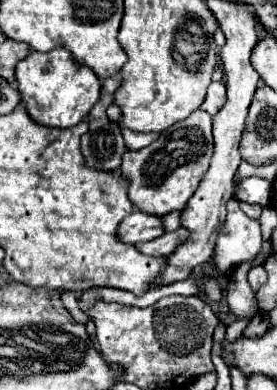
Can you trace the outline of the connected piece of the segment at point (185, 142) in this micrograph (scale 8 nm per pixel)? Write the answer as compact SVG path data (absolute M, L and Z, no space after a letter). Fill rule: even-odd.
M196 109L188 119L174 123L170 129L162 131L160 137L144 149L126 151L122 157L122 175L130 179L128 197L144 213L166 215L170 211L182 211L188 199L196 193L206 169L210 167L210 157L214 153L212 139L212 117Z

